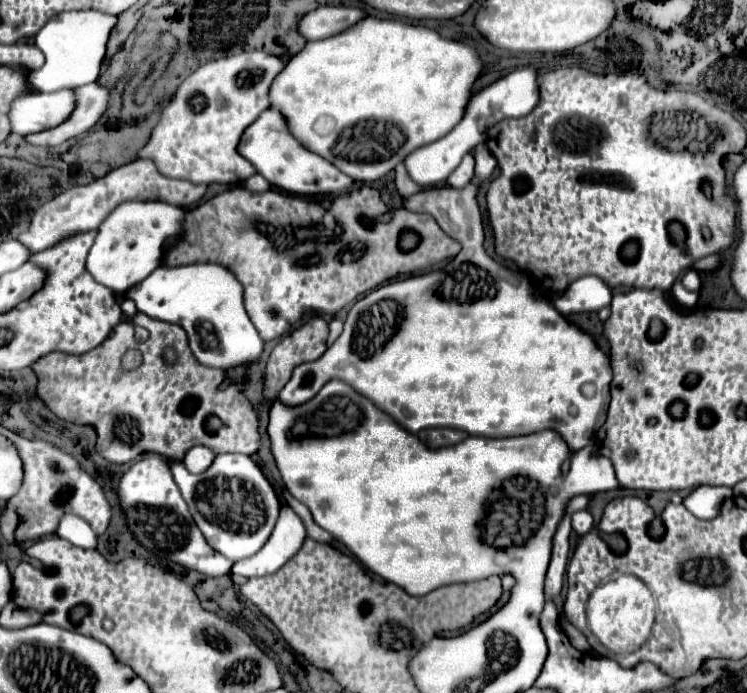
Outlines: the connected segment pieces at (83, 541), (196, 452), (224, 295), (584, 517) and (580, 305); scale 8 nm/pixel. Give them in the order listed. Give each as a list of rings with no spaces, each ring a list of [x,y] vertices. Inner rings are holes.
[[[63,516],[57,528],[57,536],[69,540],[71,544],[79,548],[95,548],[97,546],[97,536],[93,534],[91,526],[79,518],[79,516]]]
[[[193,446],[185,454],[183,464],[185,464],[185,468],[191,474],[201,474],[201,472],[205,472],[209,468],[209,464],[213,462],[213,458],[215,458],[215,454],[209,448],[205,448],[205,446]]]
[[[189,264],[189,266],[175,266],[175,268],[157,268],[151,272],[143,282],[133,286],[127,296],[137,304],[139,312],[145,312],[151,318],[179,324],[189,336],[189,348],[199,364],[213,366],[221,370],[249,366],[259,362],[263,354],[263,340],[259,338],[255,326],[251,324],[245,308],[243,308],[243,286],[237,278],[219,264]]]
[[[575,512],[571,520],[573,520],[573,530],[577,534],[585,534],[593,528],[593,516],[589,512]]]
[[[581,276],[569,284],[565,292],[559,292],[551,298],[551,304],[561,314],[575,314],[575,312],[597,312],[603,306],[611,304],[611,290],[607,284],[597,276]]]

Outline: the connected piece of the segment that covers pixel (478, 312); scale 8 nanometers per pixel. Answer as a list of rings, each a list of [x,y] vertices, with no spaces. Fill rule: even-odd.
[[[479,144],[473,150],[473,156],[477,162],[475,176],[467,188],[423,190],[405,198],[403,208],[431,214],[437,224],[463,246],[463,250],[451,260],[451,270],[477,274],[477,278],[471,278],[473,284],[469,282],[467,294],[483,294],[483,298],[443,298],[439,290],[447,278],[445,270],[389,282],[351,306],[341,336],[319,360],[297,366],[293,370],[293,378],[289,378],[279,392],[279,398],[285,404],[303,404],[311,400],[327,380],[339,378],[355,392],[361,392],[361,396],[373,400],[377,408],[393,416],[399,426],[413,434],[425,428],[457,428],[473,436],[505,438],[553,428],[567,440],[571,450],[579,450],[593,442],[591,436],[603,422],[603,406],[609,404],[609,358],[597,348],[589,334],[569,324],[531,288],[527,280],[519,276],[519,272],[501,266],[485,252],[481,210],[475,194],[479,182],[493,174],[497,160],[485,144]]]

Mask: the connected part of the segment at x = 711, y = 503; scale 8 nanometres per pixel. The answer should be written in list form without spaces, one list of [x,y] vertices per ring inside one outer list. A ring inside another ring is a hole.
[[[699,486],[683,500],[683,504],[693,516],[701,520],[711,520],[713,516],[717,516],[723,500],[727,500],[729,496],[731,488],[727,486]]]

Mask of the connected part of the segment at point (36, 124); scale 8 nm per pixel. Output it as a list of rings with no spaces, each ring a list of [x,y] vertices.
[[[31,90],[31,92],[27,92],[27,96],[19,96],[11,104],[11,110],[9,110],[11,132],[17,132],[21,136],[41,132],[41,130],[53,128],[53,126],[61,124],[63,120],[67,120],[71,112],[73,112],[73,90],[59,90],[59,92],[51,92],[51,94]]]

